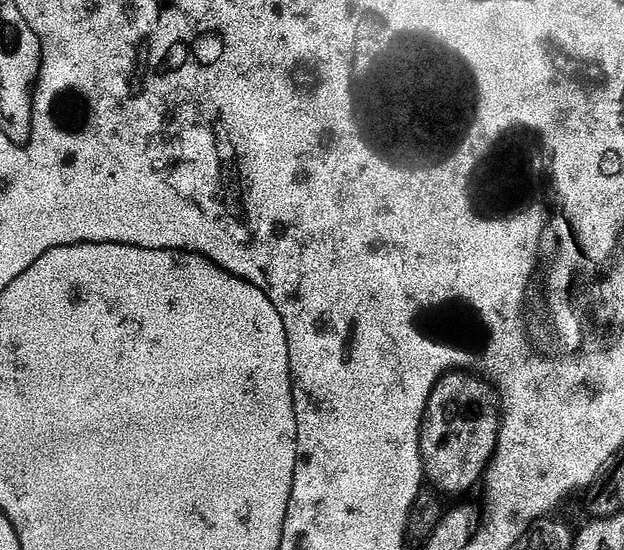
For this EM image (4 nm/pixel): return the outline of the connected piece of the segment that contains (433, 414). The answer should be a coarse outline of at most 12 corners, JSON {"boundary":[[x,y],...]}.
{"boundary":[[442,377],[420,427],[424,475],[448,496],[485,479],[500,443],[491,383]]}

